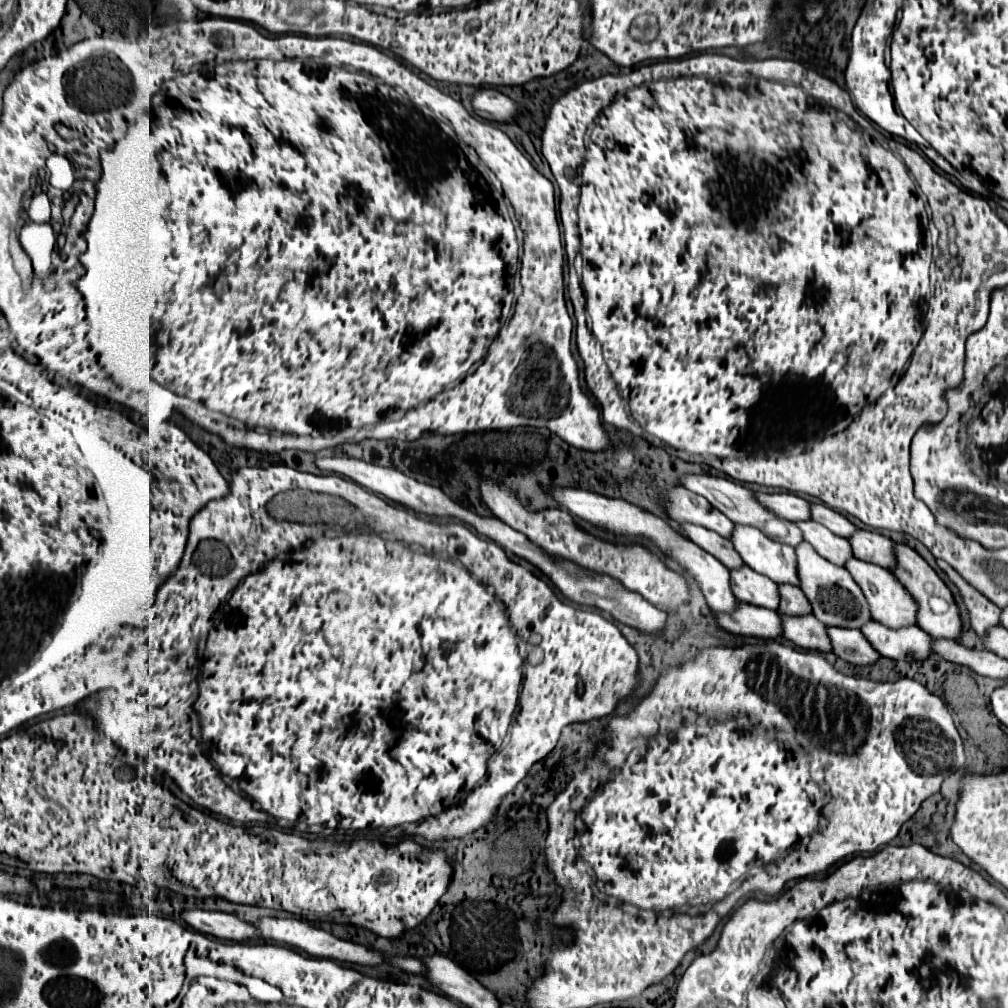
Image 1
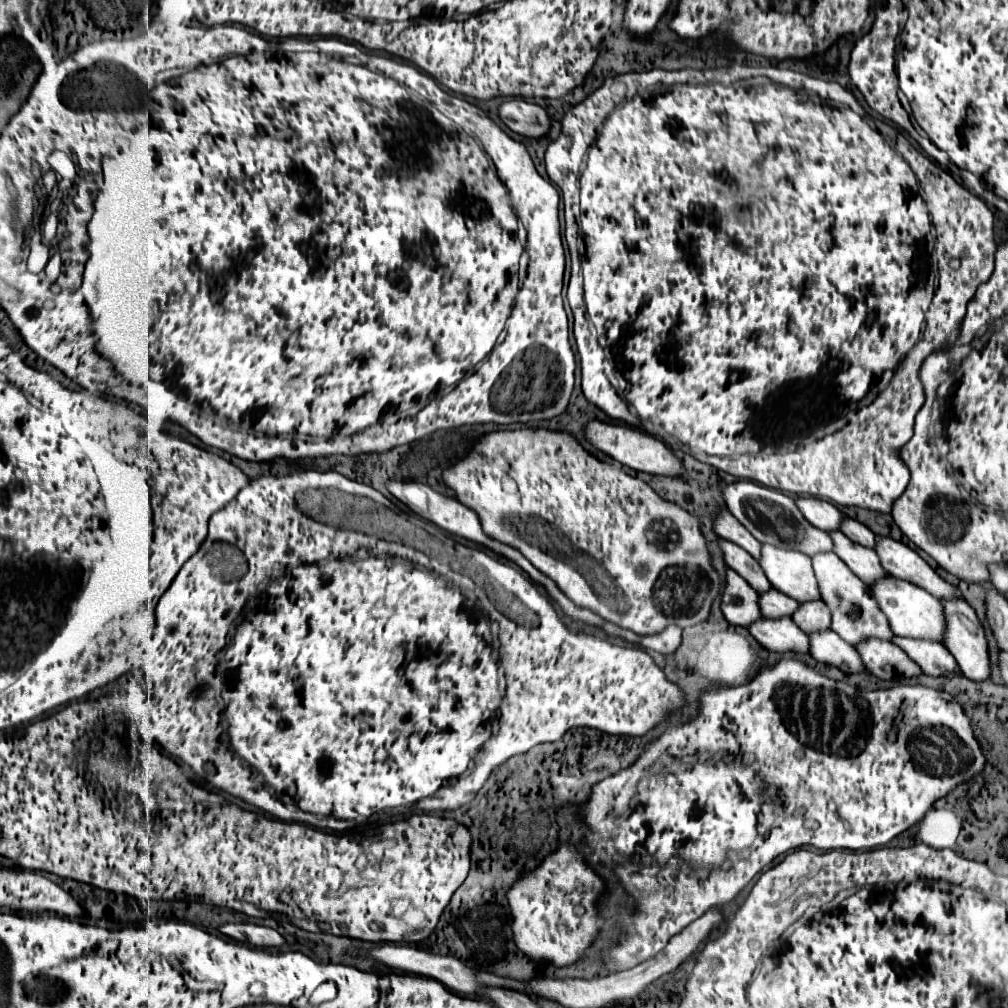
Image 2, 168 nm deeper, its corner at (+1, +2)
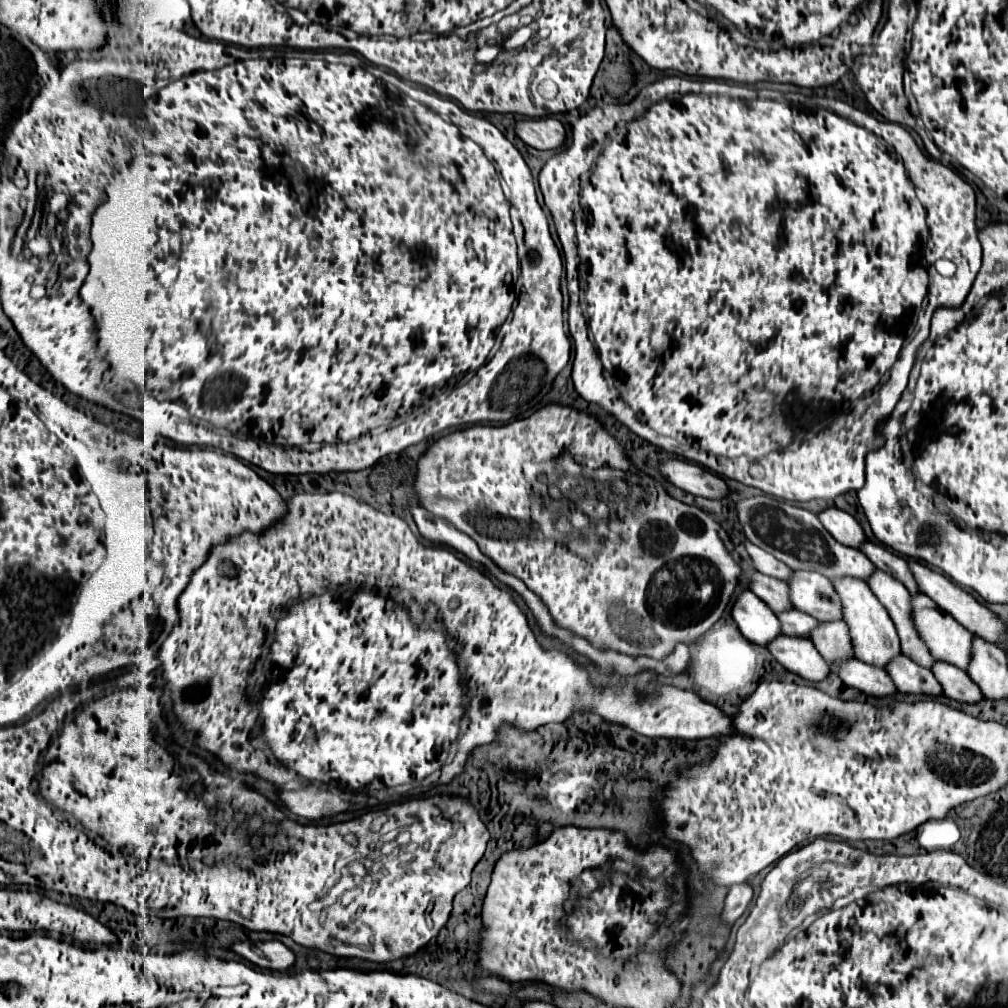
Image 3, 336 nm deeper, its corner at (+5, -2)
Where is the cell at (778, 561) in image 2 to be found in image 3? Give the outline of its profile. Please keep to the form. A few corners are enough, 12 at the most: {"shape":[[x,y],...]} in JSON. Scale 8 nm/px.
{"shape":[[793,572],[793,606],[819,622],[841,620],[833,582]]}

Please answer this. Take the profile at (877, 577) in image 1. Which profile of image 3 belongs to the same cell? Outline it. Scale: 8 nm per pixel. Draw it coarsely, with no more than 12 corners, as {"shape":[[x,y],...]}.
{"shape":[[925,594],[913,618],[937,660],[967,670],[973,634]]}

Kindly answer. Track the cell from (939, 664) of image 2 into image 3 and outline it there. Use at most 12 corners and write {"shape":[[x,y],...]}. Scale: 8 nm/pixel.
{"shape":[[935,662],[935,678],[945,696],[977,704],[985,700],[967,672]]}

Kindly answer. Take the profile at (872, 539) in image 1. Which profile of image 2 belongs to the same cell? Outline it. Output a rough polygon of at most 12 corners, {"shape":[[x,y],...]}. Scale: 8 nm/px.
{"shape":[[877,536],[885,572],[937,598],[959,598],[909,546]]}

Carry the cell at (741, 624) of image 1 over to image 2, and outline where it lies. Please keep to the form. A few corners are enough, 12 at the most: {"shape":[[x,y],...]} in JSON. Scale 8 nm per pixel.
{"shape":[[759,618],[749,634],[773,652],[807,652],[789,618]]}

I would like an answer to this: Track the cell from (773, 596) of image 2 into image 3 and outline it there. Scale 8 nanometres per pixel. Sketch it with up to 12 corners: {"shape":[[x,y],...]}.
{"shape":[[789,610],[777,614],[783,634],[809,638],[819,626],[813,616]]}

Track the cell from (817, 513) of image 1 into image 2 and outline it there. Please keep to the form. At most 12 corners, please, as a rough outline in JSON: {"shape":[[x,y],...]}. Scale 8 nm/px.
{"shape":[[843,518],[841,532],[861,546],[873,548],[875,534],[853,518]]}

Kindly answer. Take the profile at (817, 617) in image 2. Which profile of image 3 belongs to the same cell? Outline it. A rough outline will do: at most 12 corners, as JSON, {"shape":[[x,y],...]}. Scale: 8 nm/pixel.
{"shape":[[843,620],[821,622],[811,642],[827,662],[855,658]]}

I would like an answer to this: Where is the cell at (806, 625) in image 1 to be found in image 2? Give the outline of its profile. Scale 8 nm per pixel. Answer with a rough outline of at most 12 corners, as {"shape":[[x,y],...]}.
{"shape":[[833,630],[809,632],[815,660],[847,674],[867,672],[851,644]]}

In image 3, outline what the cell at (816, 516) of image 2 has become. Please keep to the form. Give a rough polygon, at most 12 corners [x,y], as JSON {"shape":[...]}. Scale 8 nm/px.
{"shape":[[827,508],[819,520],[851,548],[867,540],[859,522],[845,510]]}

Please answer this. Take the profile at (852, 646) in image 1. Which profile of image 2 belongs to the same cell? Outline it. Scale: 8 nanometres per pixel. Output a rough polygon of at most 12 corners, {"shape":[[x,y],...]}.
{"shape":[[887,640],[855,644],[865,668],[877,678],[921,674],[905,652]]}

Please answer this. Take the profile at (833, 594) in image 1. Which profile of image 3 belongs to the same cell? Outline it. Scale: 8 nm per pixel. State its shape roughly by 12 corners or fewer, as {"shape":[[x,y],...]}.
{"shape":[[863,580],[833,584],[855,656],[885,668],[901,654],[887,610]]}

